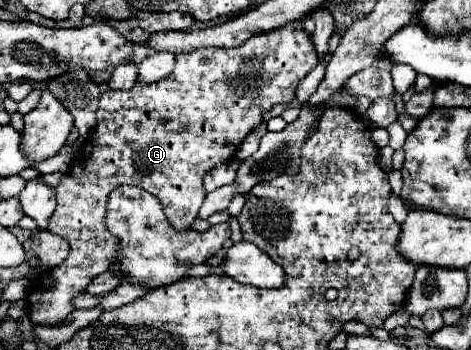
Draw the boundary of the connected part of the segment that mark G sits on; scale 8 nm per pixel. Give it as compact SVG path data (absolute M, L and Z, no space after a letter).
M291 22L283 28L277 28L277 30L271 30L271 32L265 32L265 34L255 34L251 40L247 40L245 44L237 46L237 48L195 48L191 52L181 52L181 54L175 54L175 68L171 70L171 74L155 84L135 84L131 90L107 90L101 100L99 100L99 108L97 108L97 128L93 130L93 134L81 144L81 150L75 154L73 158L73 166L71 170L63 176L63 180L57 184L55 192L57 192L57 208L49 220L49 232L53 234L59 234L63 236L69 244L71 244L71 250L69 250L69 256L63 264L47 270L41 274L41 278L33 278L31 282L31 288L29 288L29 294L27 294L27 318L31 320L33 326L57 326L59 322L63 322L67 318L69 312L73 312L73 298L77 294L83 294L87 290L87 284L91 284L91 280L103 272L107 272L113 262L119 258L119 238L115 234L111 234L107 230L107 224L105 224L105 212L107 212L107 200L109 200L109 194L123 186L123 184L133 184L133 186L139 186L147 192L151 192L163 206L163 212L171 224L171 228L175 230L189 230L193 220L197 218L197 212L205 200L205 188L203 188L203 178L209 170L225 164L227 160L231 160L239 148L239 144L245 140L245 136L255 130L261 122L263 122L263 114L269 112L275 104L291 104L295 100L295 88L299 84L299 80L311 72L313 68L317 66L317 58L315 58L315 48L311 44L311 38L307 36L307 32L303 30L301 22Z

